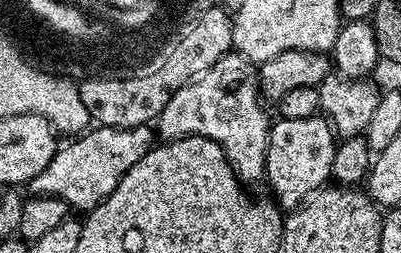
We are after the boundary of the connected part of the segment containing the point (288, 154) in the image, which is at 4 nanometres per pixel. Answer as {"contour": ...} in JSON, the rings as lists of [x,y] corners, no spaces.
{"contour":[[[322,115],[305,119],[279,117],[269,129],[265,155],[266,184],[271,184],[274,200],[290,211],[303,204],[311,194],[332,180],[331,164],[337,146],[337,134]]]}

